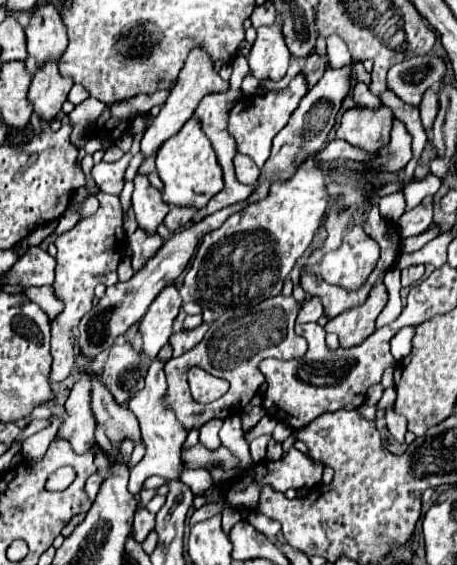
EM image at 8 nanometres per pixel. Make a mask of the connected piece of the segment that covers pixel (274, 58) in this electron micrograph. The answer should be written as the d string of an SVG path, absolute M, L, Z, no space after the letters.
M279 26L257 30L257 40L249 52L249 68L257 80L281 80L289 68L289 58Z

